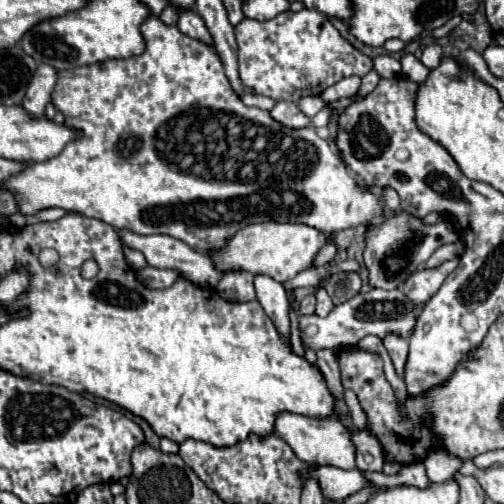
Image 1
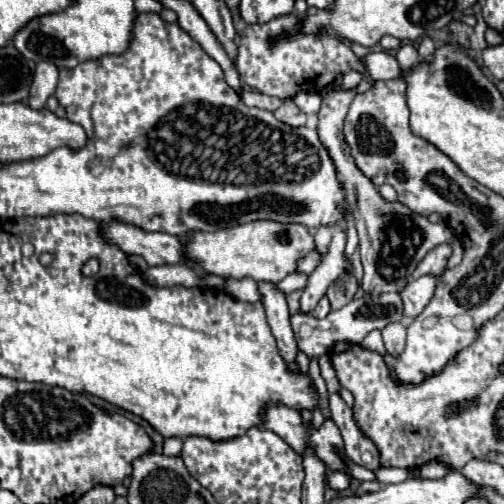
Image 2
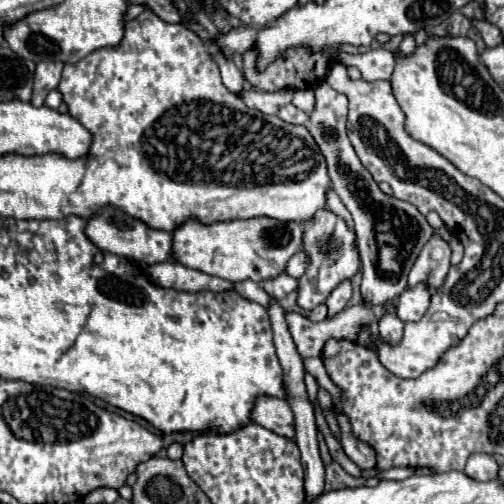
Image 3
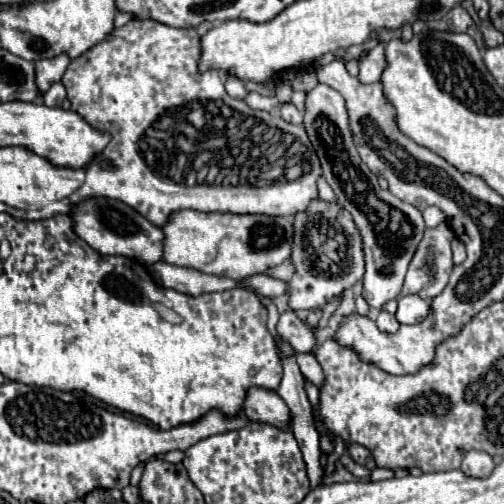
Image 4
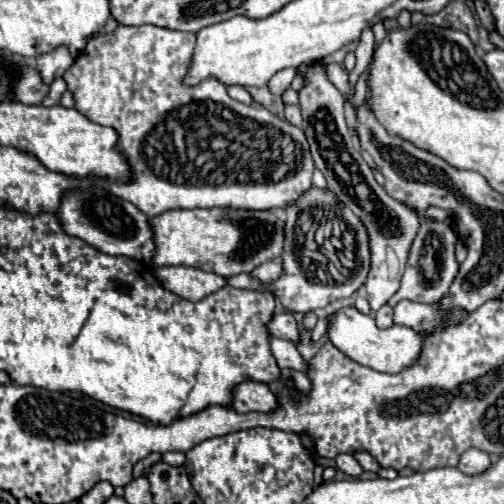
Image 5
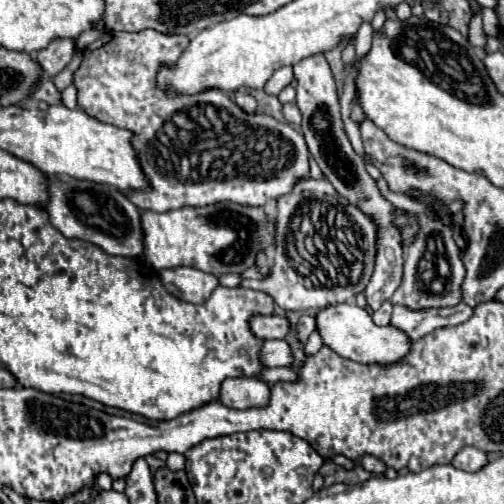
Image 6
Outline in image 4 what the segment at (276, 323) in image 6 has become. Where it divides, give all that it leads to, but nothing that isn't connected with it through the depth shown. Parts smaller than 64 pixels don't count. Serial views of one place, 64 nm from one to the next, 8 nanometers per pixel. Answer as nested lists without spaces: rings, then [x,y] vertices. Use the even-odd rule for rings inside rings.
[[[294,310],[280,314],[278,336],[288,340],[298,354],[308,354],[316,346],[316,328],[302,322]]]

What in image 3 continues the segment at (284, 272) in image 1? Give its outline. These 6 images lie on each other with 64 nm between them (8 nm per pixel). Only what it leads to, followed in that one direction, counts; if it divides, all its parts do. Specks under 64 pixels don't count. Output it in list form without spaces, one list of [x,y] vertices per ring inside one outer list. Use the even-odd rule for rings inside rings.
[[[267,217],[216,222],[210,226],[188,220],[174,230],[172,238],[172,254],[180,264],[230,282],[242,282],[250,278],[260,284],[264,280],[284,274],[288,260],[302,250],[304,228],[298,222],[278,222]],[[271,229],[276,232],[270,234],[268,231]]]

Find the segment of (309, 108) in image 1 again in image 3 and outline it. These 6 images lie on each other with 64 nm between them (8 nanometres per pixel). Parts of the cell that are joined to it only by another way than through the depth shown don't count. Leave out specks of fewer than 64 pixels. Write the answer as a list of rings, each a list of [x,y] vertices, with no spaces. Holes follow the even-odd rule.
[[[308,88],[308,90],[296,90],[294,92],[294,98],[292,98],[292,104],[300,110],[304,110],[306,114],[312,112],[312,108],[316,108],[316,98],[314,98],[314,92]]]

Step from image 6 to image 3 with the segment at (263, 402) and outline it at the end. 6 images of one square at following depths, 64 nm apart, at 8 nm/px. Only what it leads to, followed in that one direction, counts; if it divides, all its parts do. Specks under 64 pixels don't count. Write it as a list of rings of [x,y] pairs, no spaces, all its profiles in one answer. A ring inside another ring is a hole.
[[[270,396],[258,398],[256,404],[254,404],[252,420],[256,424],[284,436],[284,438],[296,440],[296,430],[292,428],[294,416],[292,416],[292,408],[288,408],[286,400],[270,398]]]

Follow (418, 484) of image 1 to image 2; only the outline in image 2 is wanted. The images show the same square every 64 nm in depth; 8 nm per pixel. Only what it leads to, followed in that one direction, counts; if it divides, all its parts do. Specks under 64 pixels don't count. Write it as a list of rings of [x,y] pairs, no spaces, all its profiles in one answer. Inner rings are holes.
[[[344,458],[346,460],[346,466],[348,466],[348,470],[350,470],[350,474],[356,478],[356,480],[378,480],[376,478],[376,474],[374,472],[370,472],[368,468],[364,468],[364,466],[356,466],[356,464],[352,464],[348,458]]]

